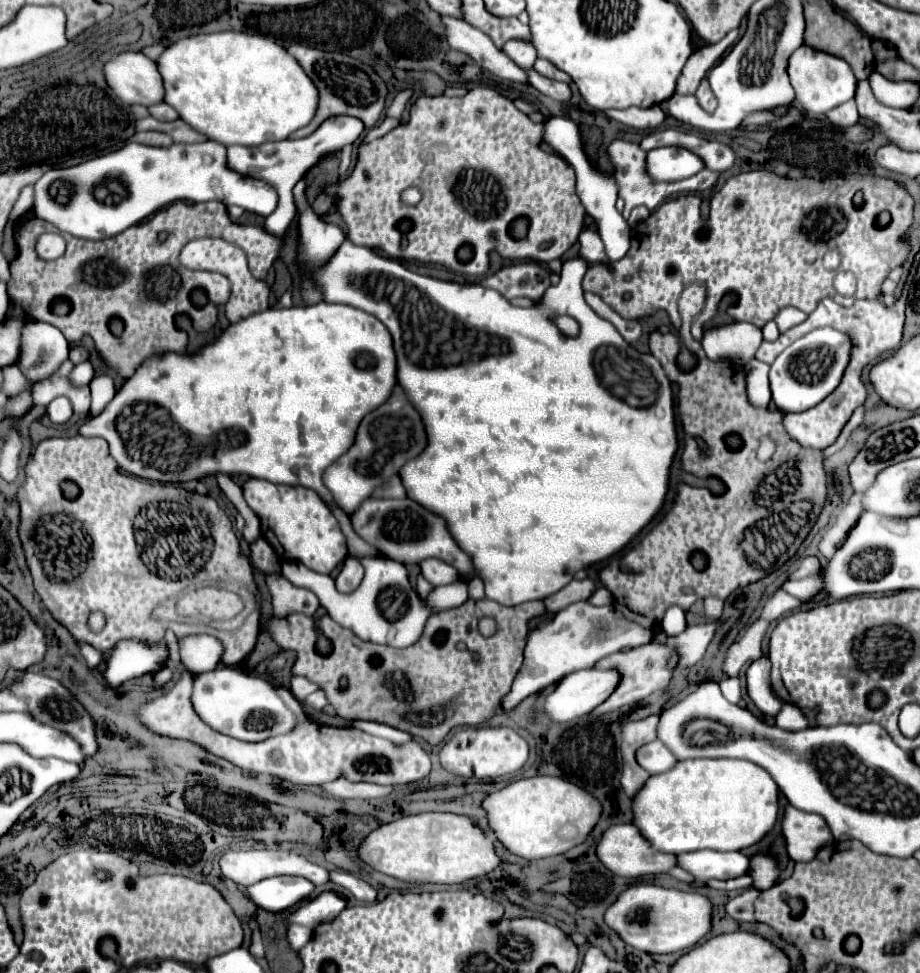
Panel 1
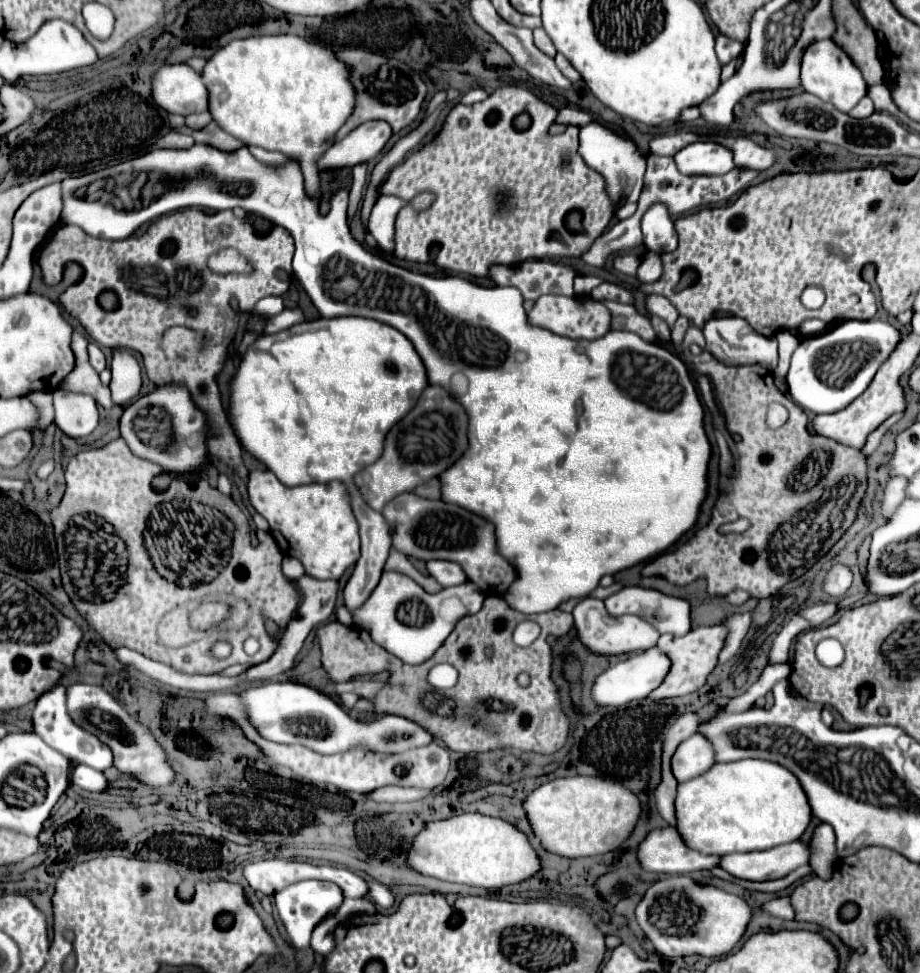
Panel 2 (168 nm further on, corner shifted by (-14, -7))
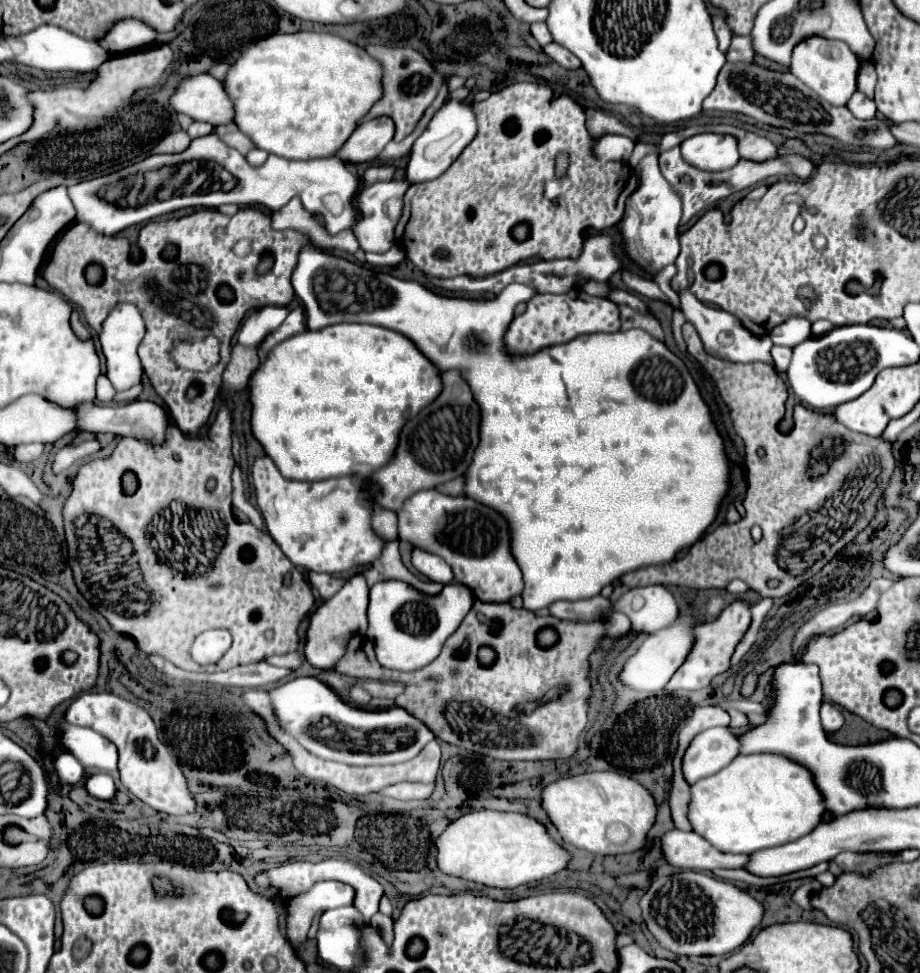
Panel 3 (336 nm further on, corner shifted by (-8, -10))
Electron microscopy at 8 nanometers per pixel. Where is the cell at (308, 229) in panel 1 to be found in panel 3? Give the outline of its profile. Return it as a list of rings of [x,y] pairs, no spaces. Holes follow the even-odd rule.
[[[326,32],[272,34],[250,44],[230,66],[224,86],[236,108],[236,126],[256,148],[288,160],[334,156],[384,92],[380,62],[364,48]]]

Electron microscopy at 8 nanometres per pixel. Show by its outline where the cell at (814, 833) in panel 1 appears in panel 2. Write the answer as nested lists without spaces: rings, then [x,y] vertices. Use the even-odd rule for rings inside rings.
[[[820,823],[810,841],[810,867],[812,871],[822,877],[830,879],[836,861],[836,835],[828,823]]]

